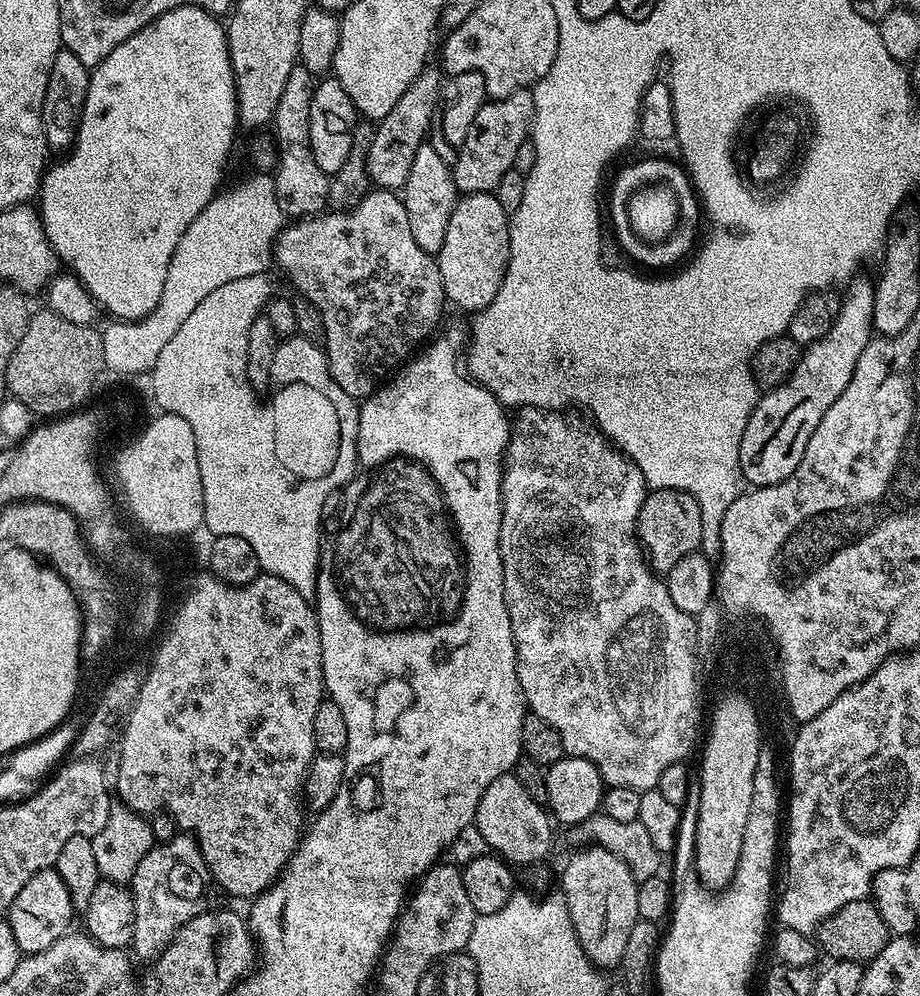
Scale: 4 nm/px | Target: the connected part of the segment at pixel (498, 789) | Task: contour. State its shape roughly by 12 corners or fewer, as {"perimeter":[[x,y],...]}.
{"perimeter":[[514,774],[494,778],[474,823],[512,866],[552,848],[545,805]]}

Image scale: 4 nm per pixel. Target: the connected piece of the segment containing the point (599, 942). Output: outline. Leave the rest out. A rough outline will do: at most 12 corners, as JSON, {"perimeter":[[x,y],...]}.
{"perimeter":[[584,846],[559,873],[574,934],[615,969],[638,914],[618,854]]}

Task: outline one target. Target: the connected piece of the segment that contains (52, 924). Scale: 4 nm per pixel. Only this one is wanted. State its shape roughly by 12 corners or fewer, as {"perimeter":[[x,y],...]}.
{"perimeter":[[55,867],[34,874],[6,909],[21,953],[69,931],[72,899]]}

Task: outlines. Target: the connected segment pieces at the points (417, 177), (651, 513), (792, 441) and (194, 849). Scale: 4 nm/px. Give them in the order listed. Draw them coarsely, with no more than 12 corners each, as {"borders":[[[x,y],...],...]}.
{"borders":[[[431,142],[402,189],[414,242],[438,254],[458,193]],[[649,491],[636,538],[666,574],[702,544],[702,510],[688,492]],[[853,279],[832,329],[757,399],[740,443],[749,485],[780,484],[874,336]],[[190,834],[157,843],[130,881],[130,948],[157,957],[200,915],[205,866]]]}

